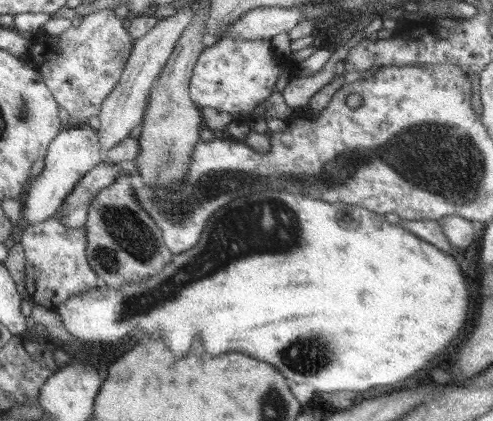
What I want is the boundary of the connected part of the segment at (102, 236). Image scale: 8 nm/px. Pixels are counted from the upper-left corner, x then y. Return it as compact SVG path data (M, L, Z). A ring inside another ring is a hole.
M119 175L113 184L93 198L88 209L88 220L83 226L88 237L86 257L89 266L107 286L114 288L160 274L175 257L166 245L158 223L136 199L137 184L133 176Z

